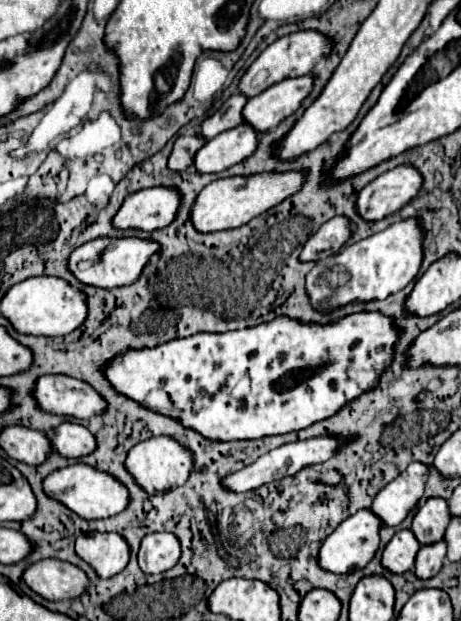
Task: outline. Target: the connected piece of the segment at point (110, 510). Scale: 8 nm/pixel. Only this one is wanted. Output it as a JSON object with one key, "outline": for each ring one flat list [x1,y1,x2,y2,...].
{"outline":[[73,464,67,466,63,470,55,470,51,472,45,480,43,480,43,492,61,502,63,506,67,506,71,512,75,512,79,518,83,520,97,520,97,518,109,518,119,514,121,510,125,510,125,506,129,504,129,492,123,484,115,482,113,476,99,472,87,464]]}

